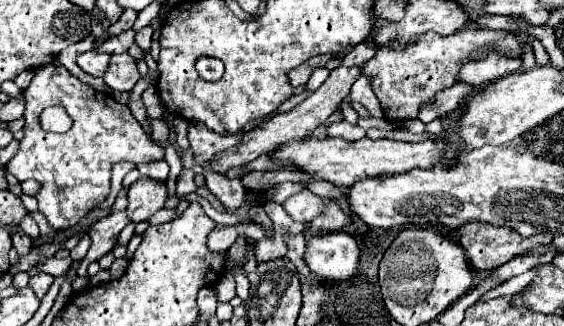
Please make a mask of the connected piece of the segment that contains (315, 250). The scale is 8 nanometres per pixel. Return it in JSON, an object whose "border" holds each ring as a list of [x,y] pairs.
{"border":[[[344,231],[314,235],[306,241],[304,261],[320,279],[344,281],[356,273],[360,249],[352,235]]]}

